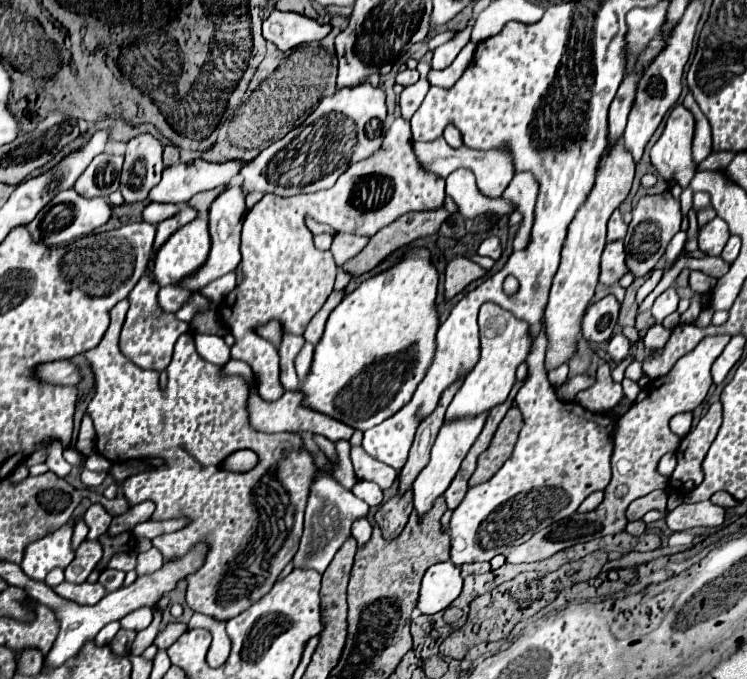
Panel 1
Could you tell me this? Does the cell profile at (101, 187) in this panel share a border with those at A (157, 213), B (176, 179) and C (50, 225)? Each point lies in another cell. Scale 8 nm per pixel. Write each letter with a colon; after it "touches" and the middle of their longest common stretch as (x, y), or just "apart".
A: apart
B: apart
C: touches (87, 197)

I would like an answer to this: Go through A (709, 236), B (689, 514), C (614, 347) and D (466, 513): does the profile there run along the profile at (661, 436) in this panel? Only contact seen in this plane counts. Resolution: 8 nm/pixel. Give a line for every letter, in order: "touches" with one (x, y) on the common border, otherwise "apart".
A: apart
B: apart
C: apart
D: touches (540, 529)

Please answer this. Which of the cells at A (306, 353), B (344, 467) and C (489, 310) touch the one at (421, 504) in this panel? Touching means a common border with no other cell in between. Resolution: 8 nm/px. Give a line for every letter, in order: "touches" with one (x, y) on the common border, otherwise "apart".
A: apart
B: apart
C: touches (466, 416)

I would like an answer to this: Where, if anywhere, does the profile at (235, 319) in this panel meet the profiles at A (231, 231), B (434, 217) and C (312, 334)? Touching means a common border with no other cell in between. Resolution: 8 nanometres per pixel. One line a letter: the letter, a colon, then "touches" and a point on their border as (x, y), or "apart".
A: touches (240, 238)
B: touches (408, 212)
C: touches (316, 313)

